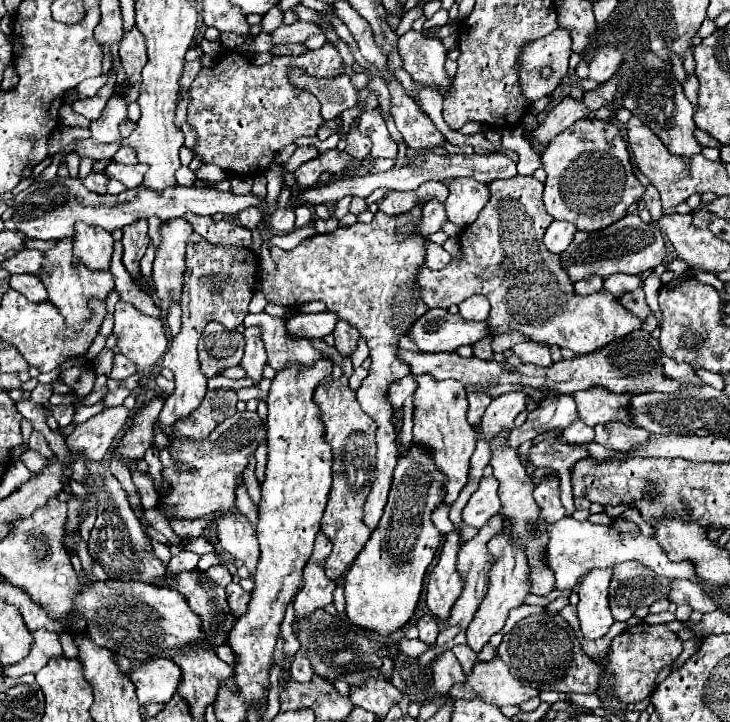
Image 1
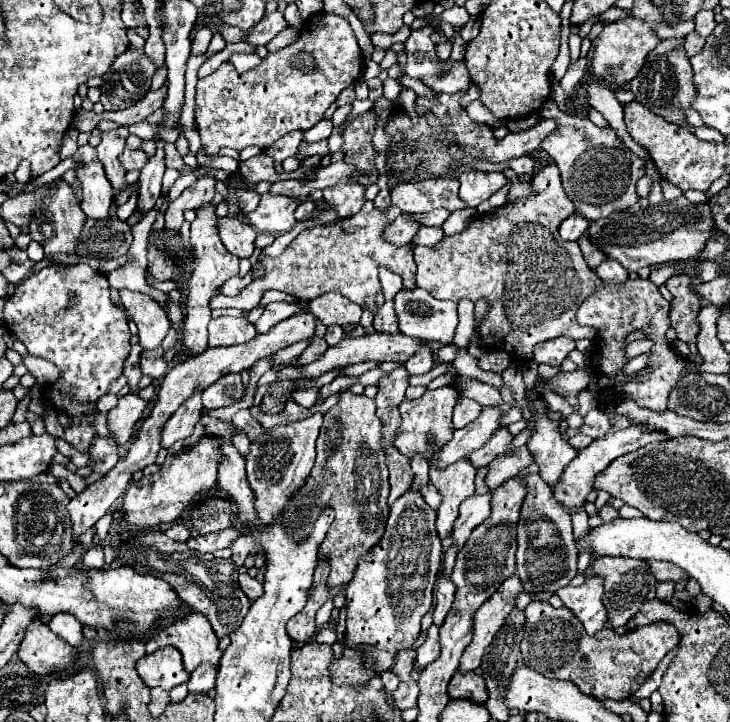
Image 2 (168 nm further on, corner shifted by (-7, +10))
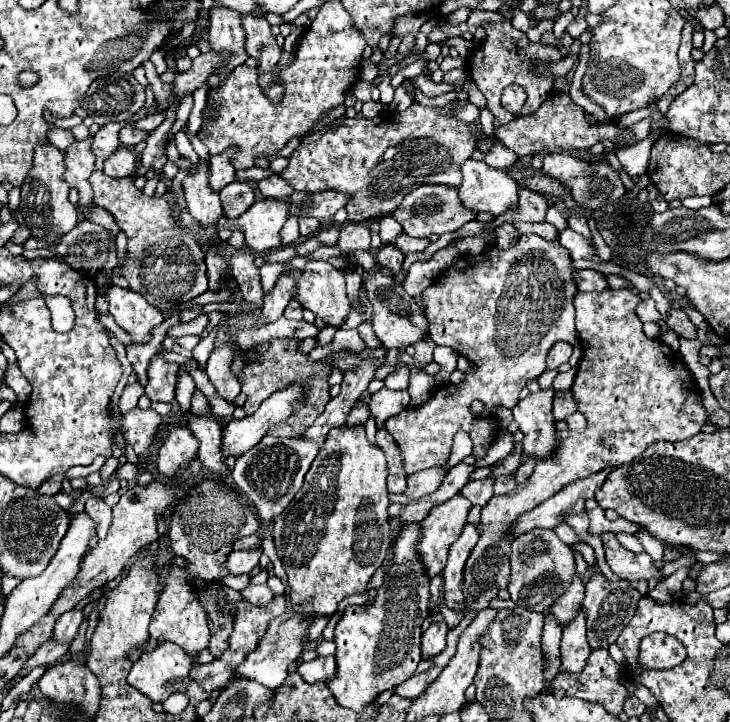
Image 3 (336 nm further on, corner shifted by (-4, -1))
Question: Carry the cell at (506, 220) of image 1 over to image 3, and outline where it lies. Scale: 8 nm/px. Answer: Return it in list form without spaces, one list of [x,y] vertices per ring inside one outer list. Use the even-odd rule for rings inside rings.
[[[524,234],[518,238],[518,242],[506,250],[500,250],[498,246],[492,246],[484,250],[478,256],[464,254],[460,256],[442,276],[438,276],[424,292],[422,300],[426,304],[426,318],[430,322],[430,338],[440,346],[450,346],[464,358],[468,358],[474,364],[474,374],[466,376],[460,386],[450,384],[444,388],[444,392],[436,391],[432,398],[422,404],[420,408],[406,408],[398,416],[388,418],[388,432],[396,440],[400,452],[402,452],[402,464],[408,476],[432,468],[432,466],[444,466],[450,456],[452,448],[452,436],[458,430],[466,430],[474,442],[474,454],[482,458],[486,454],[486,448],[496,438],[498,430],[488,428],[488,422],[482,422],[484,418],[490,418],[492,406],[506,406],[512,408],[518,402],[520,390],[526,386],[530,378],[538,378],[546,370],[546,354],[556,342],[568,342],[572,346],[578,346],[578,334],[574,332],[574,296],[578,292],[578,286],[574,282],[576,268],[572,266],[572,258],[568,256],[568,250],[560,242],[546,240],[536,234]],[[472,400],[480,400],[486,404],[486,414],[480,418],[470,412]]]

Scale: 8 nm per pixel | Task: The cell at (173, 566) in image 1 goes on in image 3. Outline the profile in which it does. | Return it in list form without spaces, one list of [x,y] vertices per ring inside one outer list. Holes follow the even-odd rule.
[[[252,534],[252,536],[246,536],[246,538],[240,538],[234,542],[232,550],[248,550],[248,548],[256,548],[260,544],[260,536]]]

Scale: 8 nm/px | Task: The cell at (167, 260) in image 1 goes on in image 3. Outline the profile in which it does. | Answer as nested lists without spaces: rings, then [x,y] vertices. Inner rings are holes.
[[[230,148],[228,152],[210,158],[210,162],[208,162],[208,174],[210,174],[208,184],[214,192],[220,192],[226,184],[236,180],[236,170],[230,164],[234,154],[236,154],[236,148]]]

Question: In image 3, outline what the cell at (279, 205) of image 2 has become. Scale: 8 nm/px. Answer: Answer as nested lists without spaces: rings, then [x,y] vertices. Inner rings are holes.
[[[260,200],[254,202],[248,212],[228,220],[246,236],[246,246],[258,254],[280,246],[280,230],[288,218],[288,202],[284,200]]]

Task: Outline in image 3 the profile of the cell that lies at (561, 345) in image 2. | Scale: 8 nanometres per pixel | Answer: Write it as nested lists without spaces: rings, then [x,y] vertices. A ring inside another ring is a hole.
[[[556,342],[556,344],[550,348],[548,356],[546,356],[546,366],[548,366],[548,370],[558,370],[560,364],[564,364],[564,362],[570,360],[570,354],[572,354],[572,346],[570,346],[570,344],[566,344],[566,342]]]

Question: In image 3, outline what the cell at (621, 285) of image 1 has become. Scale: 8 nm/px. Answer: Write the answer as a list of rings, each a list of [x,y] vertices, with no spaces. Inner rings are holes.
[[[580,270],[576,272],[576,284],[584,292],[604,292],[608,290],[608,280],[598,270]]]

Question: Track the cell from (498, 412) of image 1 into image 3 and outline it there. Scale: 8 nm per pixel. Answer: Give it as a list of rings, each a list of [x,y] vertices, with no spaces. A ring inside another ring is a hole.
[[[436,466],[436,468],[428,468],[428,470],[420,470],[412,476],[408,476],[408,488],[406,488],[406,496],[408,498],[424,498],[430,496],[432,492],[436,492],[436,488],[440,488],[440,480],[444,480],[448,468],[444,466]]]

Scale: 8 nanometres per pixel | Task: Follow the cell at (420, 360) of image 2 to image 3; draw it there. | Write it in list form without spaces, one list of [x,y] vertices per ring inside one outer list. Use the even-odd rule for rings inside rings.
[[[424,340],[424,342],[414,344],[414,350],[416,350],[416,354],[414,354],[414,366],[418,370],[422,370],[426,364],[432,362],[432,350],[434,350],[434,346],[436,344],[432,340]]]

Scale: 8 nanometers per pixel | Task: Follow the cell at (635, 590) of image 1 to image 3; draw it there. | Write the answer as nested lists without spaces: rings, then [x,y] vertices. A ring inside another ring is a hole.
[[[600,572],[590,576],[590,580],[586,582],[586,598],[584,598],[582,606],[588,616],[588,644],[592,650],[596,650],[600,646],[608,648],[610,644],[616,642],[622,628],[632,620],[640,598],[642,598],[642,594],[636,588],[632,588],[630,582],[626,582],[626,580],[608,580]]]

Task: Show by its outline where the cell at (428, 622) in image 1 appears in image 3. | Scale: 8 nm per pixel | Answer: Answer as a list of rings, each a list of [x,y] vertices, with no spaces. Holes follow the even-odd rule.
[[[432,666],[430,670],[426,670],[426,672],[422,672],[422,674],[416,674],[416,676],[412,676],[408,682],[396,686],[394,692],[400,694],[400,696],[406,696],[406,698],[418,698],[418,696],[438,678],[440,672],[442,672],[440,666]]]

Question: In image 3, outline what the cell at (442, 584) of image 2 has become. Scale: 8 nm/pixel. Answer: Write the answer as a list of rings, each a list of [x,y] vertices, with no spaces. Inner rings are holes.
[[[444,620],[430,624],[430,628],[422,634],[422,658],[440,654],[446,648],[446,634],[448,634],[448,626]]]

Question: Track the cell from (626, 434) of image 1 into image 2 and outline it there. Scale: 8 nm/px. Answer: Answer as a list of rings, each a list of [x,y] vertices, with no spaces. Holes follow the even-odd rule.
[[[591,409],[585,419],[583,419],[583,425],[579,429],[573,429],[571,433],[577,435],[577,433],[583,433],[583,435],[589,435],[591,439],[599,439],[603,435],[607,435],[607,431],[611,429],[611,423],[609,423],[609,417],[601,411],[601,409]]]

